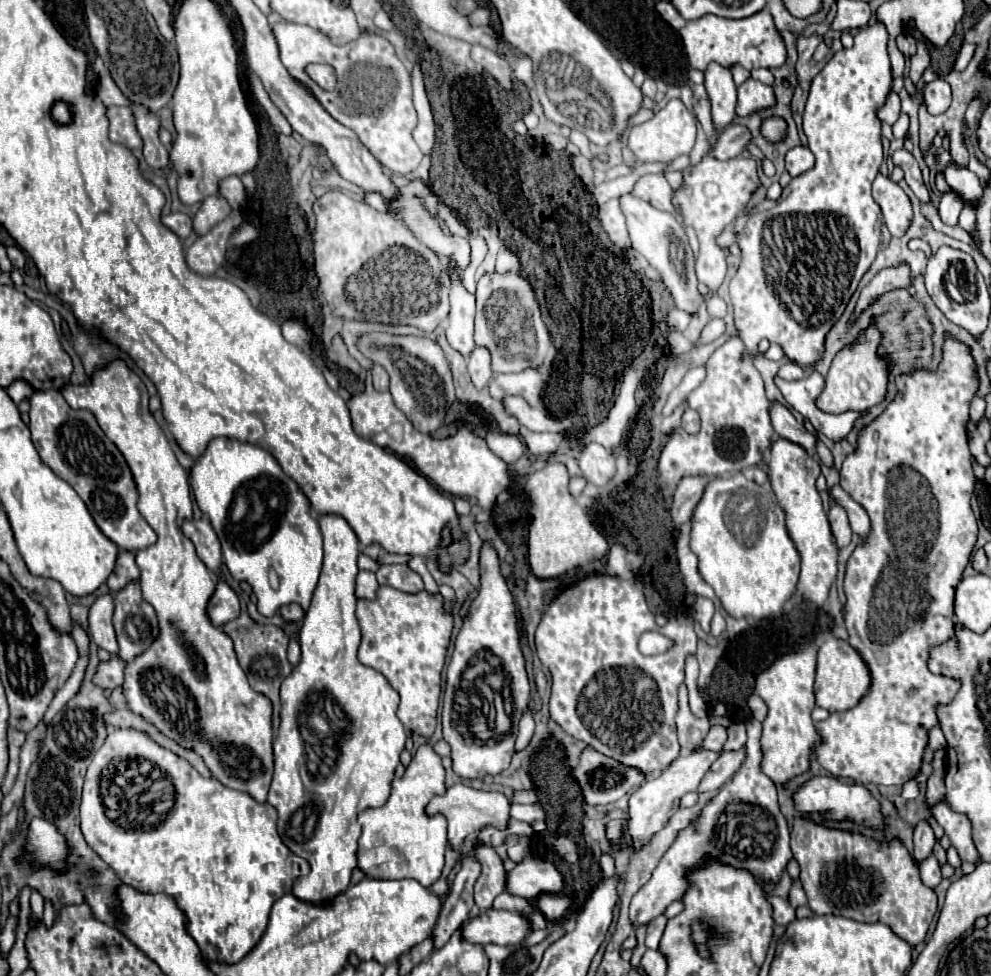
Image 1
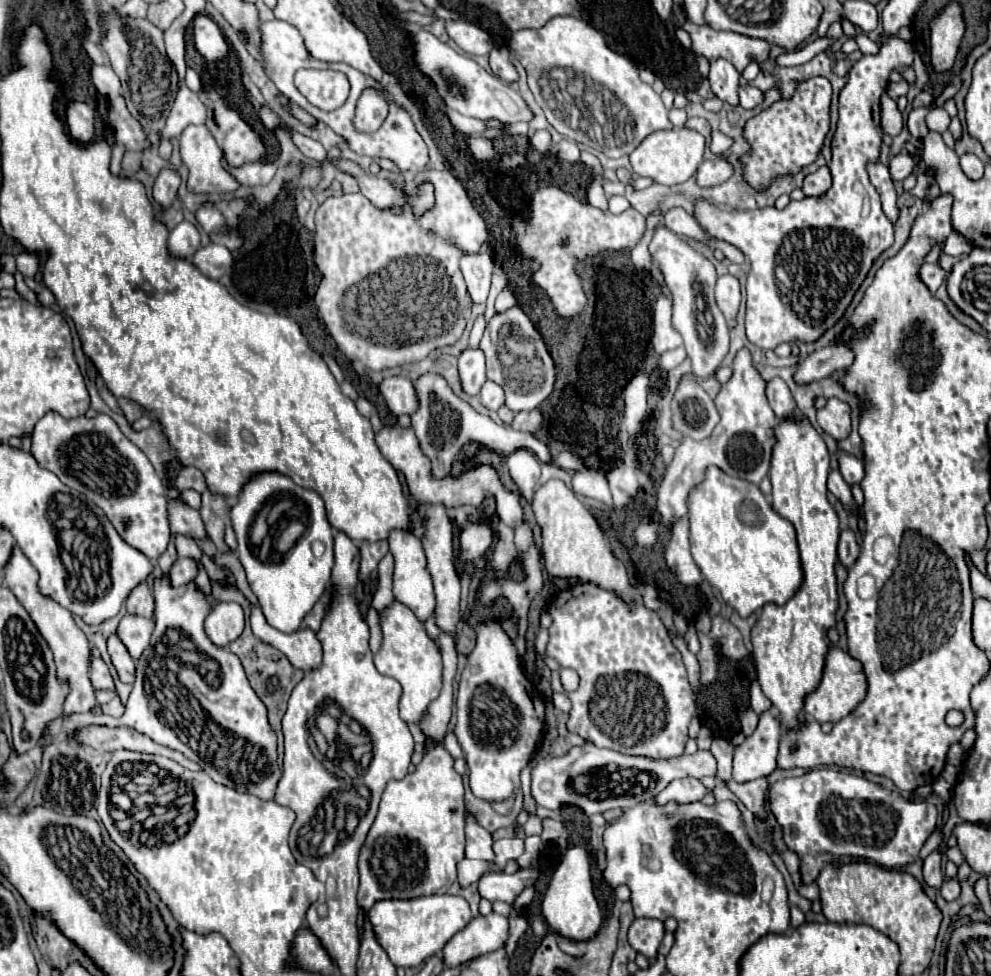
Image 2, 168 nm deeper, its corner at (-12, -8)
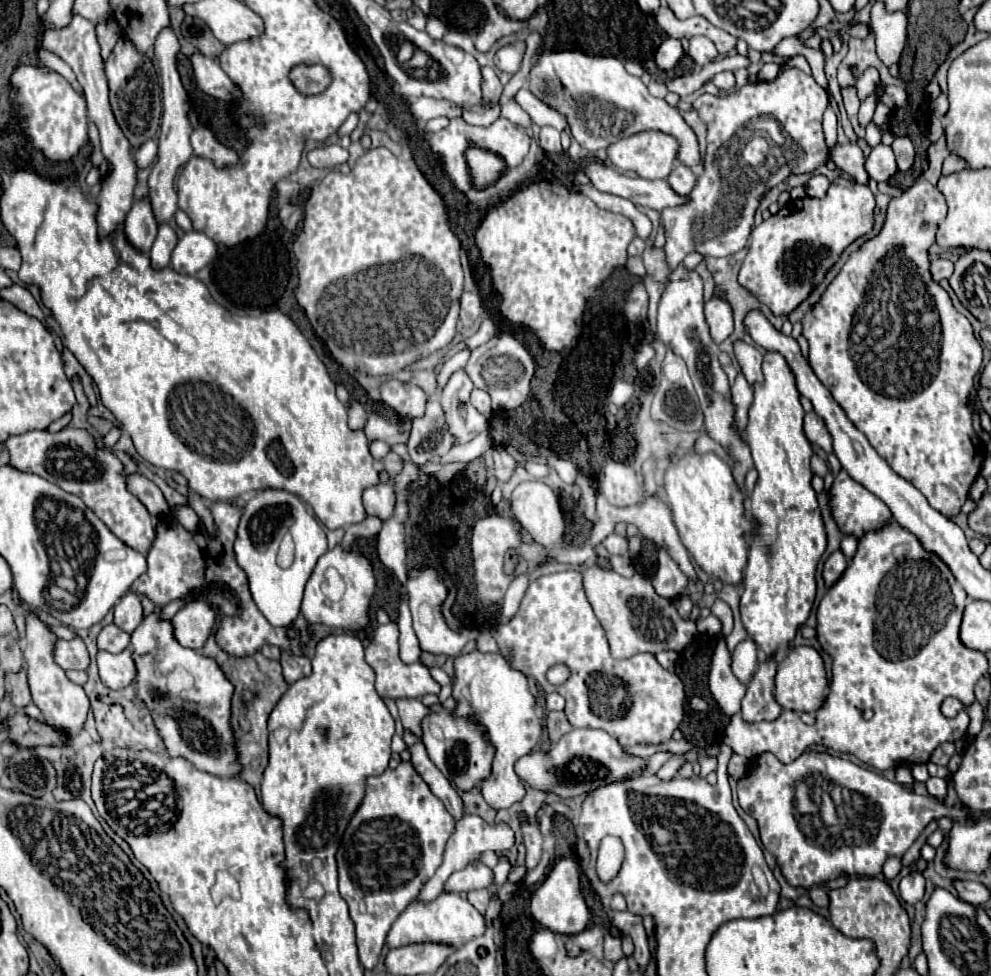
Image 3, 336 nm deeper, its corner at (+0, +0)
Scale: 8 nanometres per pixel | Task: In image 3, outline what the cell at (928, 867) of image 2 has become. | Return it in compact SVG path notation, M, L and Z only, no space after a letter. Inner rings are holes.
M918 871L902 877L900 881L900 899L908 905L918 903L924 897L924 877Z

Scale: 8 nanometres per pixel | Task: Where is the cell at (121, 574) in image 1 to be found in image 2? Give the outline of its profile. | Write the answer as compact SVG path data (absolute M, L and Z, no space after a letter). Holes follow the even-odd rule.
M140 583L138 587L134 587L126 599L126 609L128 613L138 613L144 617L152 617L154 613L154 597L152 597L152 589L148 587L148 583Z

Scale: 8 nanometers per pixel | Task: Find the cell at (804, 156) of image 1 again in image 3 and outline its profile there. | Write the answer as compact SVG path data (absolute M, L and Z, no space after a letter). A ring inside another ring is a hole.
M814 175L808 183L806 183L806 189L808 189L808 195L810 197L826 197L826 191L830 187L830 181L824 177L824 175Z

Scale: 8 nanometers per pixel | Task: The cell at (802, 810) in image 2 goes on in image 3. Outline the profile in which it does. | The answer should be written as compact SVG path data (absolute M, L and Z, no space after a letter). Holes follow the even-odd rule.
M804 751L798 759L786 765L780 763L776 755L762 753L750 765L748 775L738 781L738 803L750 817L756 819L762 845L774 855L786 881L804 889L824 885L840 875L880 875L884 861L888 857L902 857L932 819L948 815L952 821L970 821L970 813L962 811L958 805L946 807L930 795L916 795L876 771L868 771L852 761L820 751ZM834 787L840 791L836 797L830 797L828 793Z

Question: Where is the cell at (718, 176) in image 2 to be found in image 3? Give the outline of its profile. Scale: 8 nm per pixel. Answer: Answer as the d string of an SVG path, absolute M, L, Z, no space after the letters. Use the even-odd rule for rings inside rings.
M676 165L676 167L672 169L672 173L668 175L666 181L668 181L668 185L672 187L674 193L686 197L686 195L694 189L696 179L698 179L698 177L696 177L694 169L686 169L686 165Z

